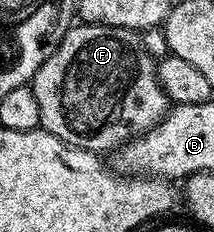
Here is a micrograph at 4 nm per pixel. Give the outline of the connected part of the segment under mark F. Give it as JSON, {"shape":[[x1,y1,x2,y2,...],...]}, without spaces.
{"shape":[[75,23,56,50,36,70,32,81,36,102,40,105,40,125,47,132,56,134,72,148,89,152,113,153,129,140,144,135,166,117,168,101,158,82,155,57,148,55,137,31,113,28,107,24]]}

